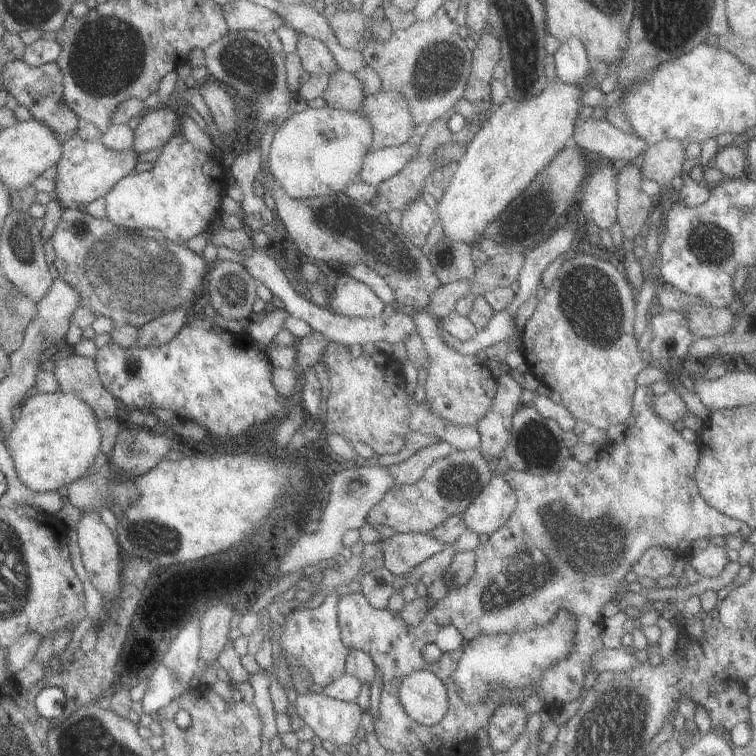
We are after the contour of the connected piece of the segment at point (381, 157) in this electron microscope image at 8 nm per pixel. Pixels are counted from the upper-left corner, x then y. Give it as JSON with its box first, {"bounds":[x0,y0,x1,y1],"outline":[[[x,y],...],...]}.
{"bounds":[357,141,418,186],"outline":[[[415,141],[368,151],[363,158],[362,170],[357,180],[378,186],[404,168],[414,156],[418,156],[418,144]]]}

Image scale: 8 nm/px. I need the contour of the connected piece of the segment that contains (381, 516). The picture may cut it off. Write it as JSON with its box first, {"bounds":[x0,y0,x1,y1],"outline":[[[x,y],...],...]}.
{"bounds":[367,449,493,533],"outline":[[[452,449],[444,458],[424,467],[424,474],[414,484],[395,484],[367,514],[372,526],[390,526],[396,533],[428,533],[452,515],[462,514],[484,490],[493,477],[488,461],[479,449]]]}

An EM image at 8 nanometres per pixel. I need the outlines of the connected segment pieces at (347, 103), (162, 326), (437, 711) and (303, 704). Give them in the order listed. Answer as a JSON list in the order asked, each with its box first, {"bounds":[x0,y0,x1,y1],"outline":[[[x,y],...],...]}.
[{"bounds":[321,69,365,112],"outline":[[[339,69],[329,76],[329,83],[321,96],[326,107],[358,112],[365,94],[354,74]]]},{"bounds":[136,307,186,346],"outline":[[[176,307],[160,314],[150,322],[139,327],[136,345],[150,346],[150,344],[166,344],[178,334],[179,330],[186,324],[186,310]]]},{"bounds":[398,670,448,725],"outline":[[[429,670],[414,671],[403,678],[398,696],[406,714],[420,725],[436,724],[448,708],[447,688]]]},{"bounds":[294,691,362,752],"outline":[[[307,691],[296,695],[294,711],[306,726],[310,726],[320,740],[329,740],[343,752],[350,749],[350,742],[360,728],[362,709],[358,703],[347,703],[328,698],[323,692]]]}]

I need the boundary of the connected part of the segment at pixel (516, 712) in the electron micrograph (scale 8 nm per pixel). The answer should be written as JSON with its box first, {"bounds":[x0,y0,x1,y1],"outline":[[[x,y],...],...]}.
{"bounds":[484,703,528,753],"outline":[[[506,703],[500,705],[484,728],[488,731],[490,748],[494,753],[506,752],[506,749],[525,732],[528,716],[522,703]]]}

